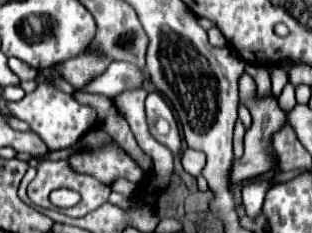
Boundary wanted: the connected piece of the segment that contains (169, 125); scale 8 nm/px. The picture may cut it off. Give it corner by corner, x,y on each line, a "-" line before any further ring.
158,91
146,97
146,119
152,137
162,145
166,145
174,155
178,155
182,147
178,125
172,108

